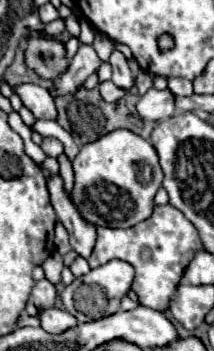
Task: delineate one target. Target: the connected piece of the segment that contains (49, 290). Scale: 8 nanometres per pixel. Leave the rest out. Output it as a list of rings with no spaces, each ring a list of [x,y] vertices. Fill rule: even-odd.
[[[46,278],[38,280],[32,288],[32,294],[30,294],[30,300],[38,306],[38,310],[42,312],[44,308],[48,306],[54,306],[56,304],[56,288],[52,282],[48,282]]]

